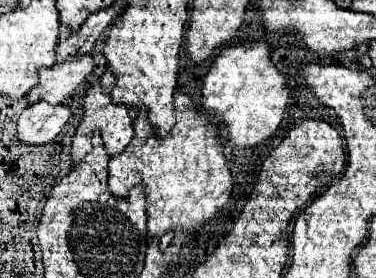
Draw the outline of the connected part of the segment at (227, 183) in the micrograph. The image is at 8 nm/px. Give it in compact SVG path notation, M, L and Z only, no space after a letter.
M177 95L175 97L175 119L177 123L173 125L171 133L167 139L157 139L153 133L153 127L149 119L145 119L145 113L137 115L133 127L135 135L125 147L125 151L109 161L109 183L107 189L113 191L115 197L125 199L129 195L129 189L137 187L143 183L145 187L145 197L147 197L147 235L153 239L163 239L165 235L173 233L175 229L185 229L185 231L197 231L205 227L217 213L219 207L223 207L231 195L233 179L227 167L227 159L223 155L223 147L217 139L217 127L209 123L209 115L203 111L197 111L195 105L191 103L189 97Z

